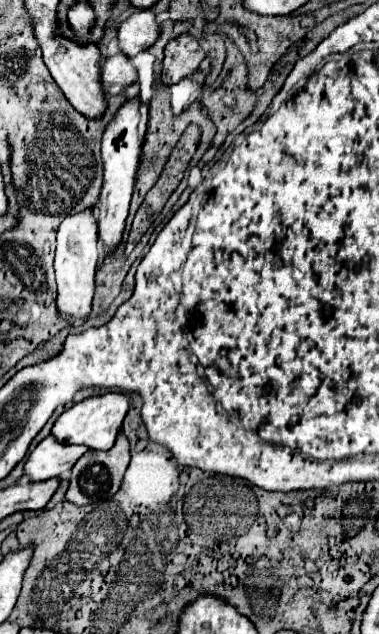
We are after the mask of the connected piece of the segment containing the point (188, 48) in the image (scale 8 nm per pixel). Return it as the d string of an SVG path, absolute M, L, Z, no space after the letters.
M180 34L170 40L164 48L164 66L162 66L162 84L178 84L184 76L198 70L206 52L200 42L190 34Z

